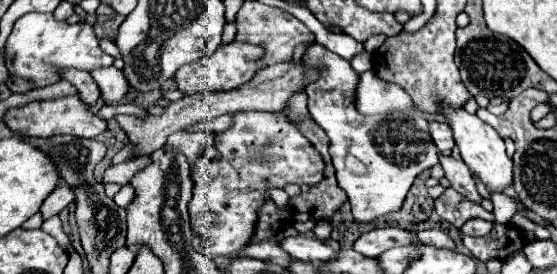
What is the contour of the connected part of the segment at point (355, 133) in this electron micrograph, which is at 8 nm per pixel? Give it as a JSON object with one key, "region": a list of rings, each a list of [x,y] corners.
{"region":[[[312,42],[302,58],[304,66],[318,70],[318,80],[306,84],[308,110],[314,122],[330,138],[330,156],[336,168],[340,188],[350,192],[352,214],[356,222],[372,222],[378,216],[400,210],[414,178],[438,162],[438,150],[432,146],[428,134],[428,120],[420,116],[398,114],[396,118],[364,118],[356,114],[352,90],[356,88],[358,74],[350,62],[330,52],[326,46]]]}

